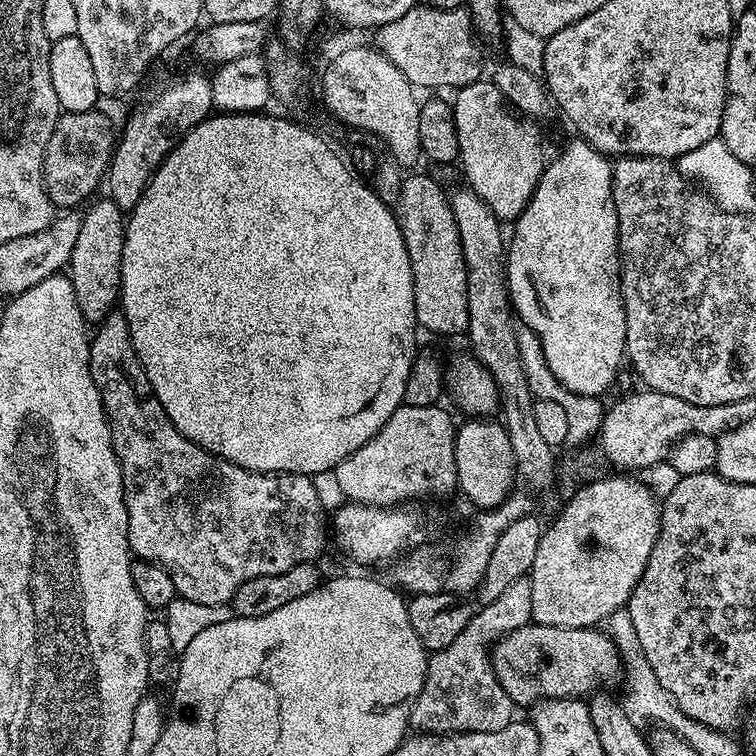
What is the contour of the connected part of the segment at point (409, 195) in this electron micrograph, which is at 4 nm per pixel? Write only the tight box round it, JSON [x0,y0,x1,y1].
[395,176,468,336]

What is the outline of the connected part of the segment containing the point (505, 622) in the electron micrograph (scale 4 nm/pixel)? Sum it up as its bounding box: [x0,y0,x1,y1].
[411,578,532,734]

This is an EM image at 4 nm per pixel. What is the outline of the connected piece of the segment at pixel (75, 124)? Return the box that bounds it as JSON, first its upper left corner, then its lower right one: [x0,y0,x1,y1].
[44,111,114,210]

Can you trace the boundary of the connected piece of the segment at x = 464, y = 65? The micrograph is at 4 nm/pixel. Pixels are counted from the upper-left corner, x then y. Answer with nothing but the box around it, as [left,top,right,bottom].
[374,6,484,90]

